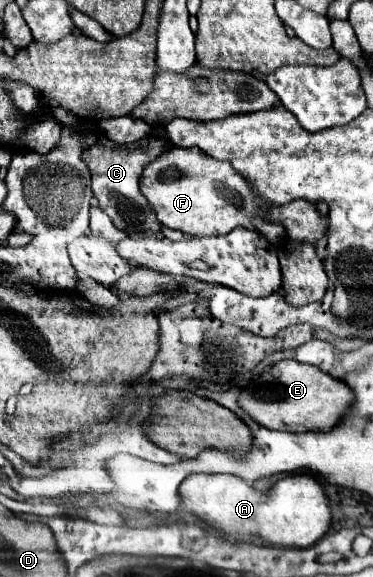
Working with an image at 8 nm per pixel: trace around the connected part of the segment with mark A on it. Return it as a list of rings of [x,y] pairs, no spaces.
[[[194,473],[180,485],[180,507],[194,513],[210,527],[226,535],[258,533],[272,545],[310,547],[322,539],[332,523],[330,499],[314,475],[294,473],[282,477],[270,491],[256,491],[236,475],[206,475]]]

